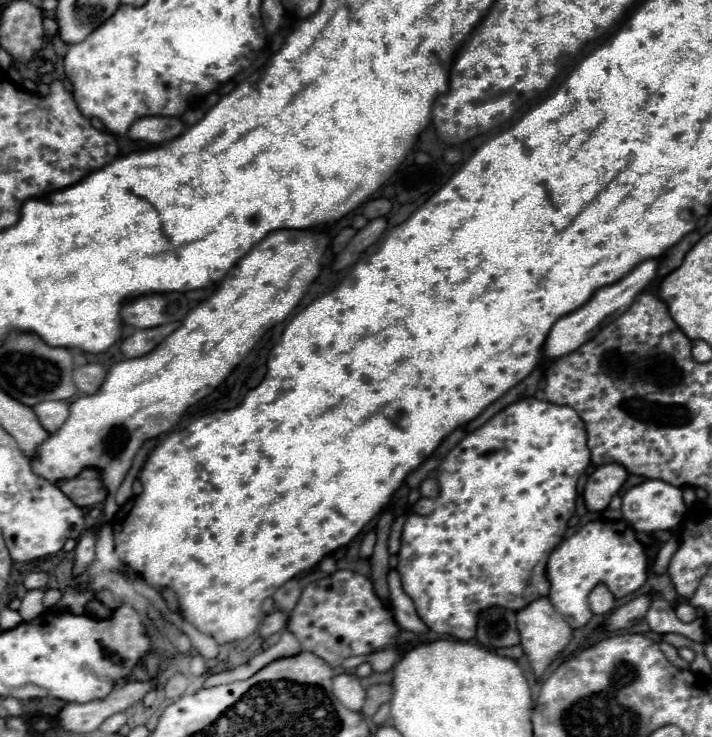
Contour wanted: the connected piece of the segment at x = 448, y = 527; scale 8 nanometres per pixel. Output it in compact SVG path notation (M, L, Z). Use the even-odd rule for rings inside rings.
M534 397L516 401L516 403L508 405L506 409L502 409L488 423L478 427L474 433L466 435L444 457L444 461L438 467L440 493L436 497L436 509L434 509L434 513L430 513L426 517L420 517L416 513L408 515L406 523L404 523L404 531L402 531L402 547L400 547L400 553L398 553L398 567L396 567L400 577L402 577L404 591L414 601L420 619L426 623L426 627L430 631L434 631L438 635L450 635L450 637L466 641L466 639L472 639L476 635L476 619L478 619L480 609L488 609L492 605L498 605L498 607L518 611L524 605L528 605L530 601L548 593L548 581L546 581L546 575L544 575L544 567L546 567L548 555L556 549L556 545L564 537L566 523L572 517L574 507L576 507L576 483L578 483L578 477L586 471L588 465L590 465L590 451L586 447L586 429L584 429L582 419L578 417L578 413L572 407L554 405L554 403L548 403L548 401L538 401ZM504 543L508 547L506 551L502 551Z

